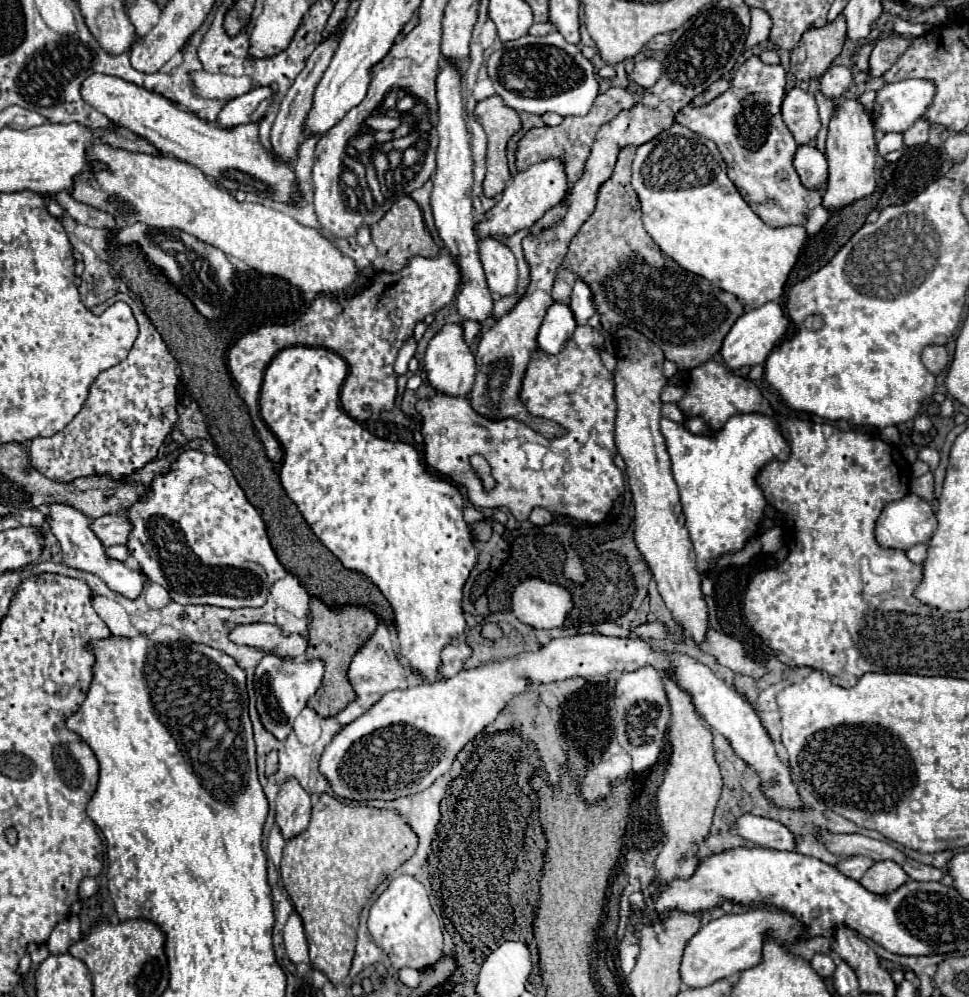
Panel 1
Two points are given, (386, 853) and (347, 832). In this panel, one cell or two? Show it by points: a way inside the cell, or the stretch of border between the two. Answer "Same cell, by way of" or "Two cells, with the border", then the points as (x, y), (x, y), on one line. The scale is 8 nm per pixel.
Same cell, by way of (351, 839)

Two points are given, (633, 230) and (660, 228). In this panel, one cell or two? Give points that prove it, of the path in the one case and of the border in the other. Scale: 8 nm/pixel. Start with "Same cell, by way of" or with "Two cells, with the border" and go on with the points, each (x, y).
Two cells, with the border (635, 191), (637, 197), (639, 197), (642, 213), (641, 219), (647, 233), (659, 245), (661, 251), (671, 257), (671, 259), (674, 259), (678, 264)

